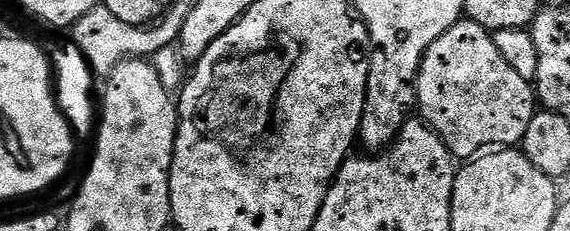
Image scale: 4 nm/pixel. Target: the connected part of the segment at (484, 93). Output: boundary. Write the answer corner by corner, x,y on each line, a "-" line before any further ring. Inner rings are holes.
461,20
445,32
425,52
419,69
419,80
415,83
417,110
438,138
449,148
452,156
459,160
471,160
492,148
515,148
522,143
525,132
537,113
537,95
532,83
526,82
497,52
492,31
470,20

